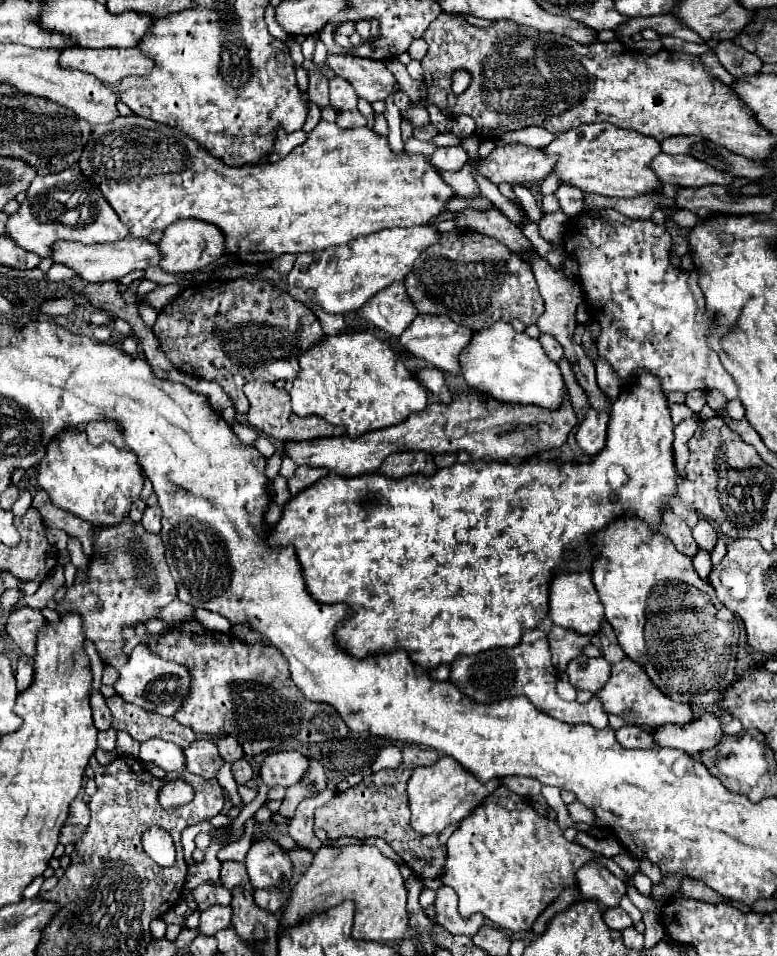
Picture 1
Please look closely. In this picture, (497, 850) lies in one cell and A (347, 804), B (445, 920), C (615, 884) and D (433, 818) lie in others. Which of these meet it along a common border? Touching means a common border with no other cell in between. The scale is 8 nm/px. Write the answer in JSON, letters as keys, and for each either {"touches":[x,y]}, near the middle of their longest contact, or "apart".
{"A":{"touches":[445,861]},"B":{"touches":[457,907]},"C":{"touches":[579,868]},"D":{"touches":[479,803]}}

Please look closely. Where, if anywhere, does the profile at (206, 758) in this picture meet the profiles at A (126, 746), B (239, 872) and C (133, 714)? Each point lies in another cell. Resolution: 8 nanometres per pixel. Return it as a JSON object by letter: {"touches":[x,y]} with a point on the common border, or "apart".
{"A":"apart","B":"apart","C":{"touches":[189,743]}}

